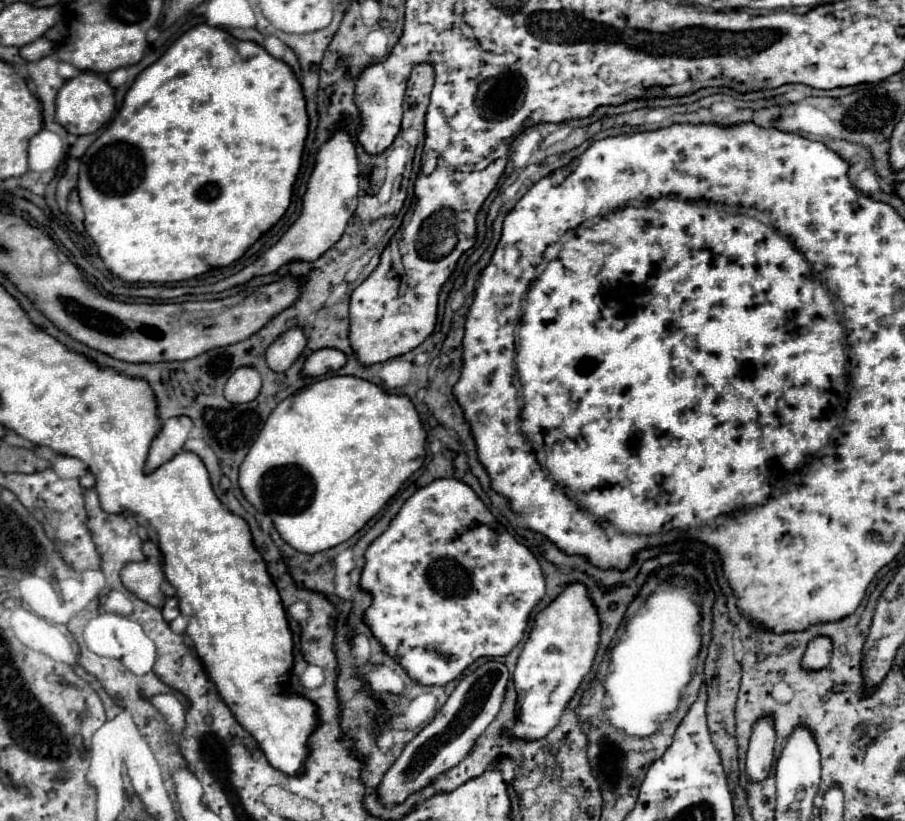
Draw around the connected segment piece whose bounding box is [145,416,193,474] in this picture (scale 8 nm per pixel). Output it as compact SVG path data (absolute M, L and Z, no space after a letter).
M187 416L163 420L159 434L155 436L149 448L149 456L145 462L145 474L155 472L159 466L163 466L175 454L181 452L191 428L193 428L193 422Z

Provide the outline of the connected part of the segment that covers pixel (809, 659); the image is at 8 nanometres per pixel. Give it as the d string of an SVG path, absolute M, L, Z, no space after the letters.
M821 636L821 638L815 638L809 642L809 646L803 654L801 666L807 672L815 672L815 670L825 668L829 664L829 660L831 660L831 640Z

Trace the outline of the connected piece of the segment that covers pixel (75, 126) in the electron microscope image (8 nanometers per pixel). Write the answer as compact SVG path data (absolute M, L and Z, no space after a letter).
M79 72L75 78L65 82L55 98L55 122L59 122L69 134L83 136L103 128L115 110L115 96L109 82L95 72Z

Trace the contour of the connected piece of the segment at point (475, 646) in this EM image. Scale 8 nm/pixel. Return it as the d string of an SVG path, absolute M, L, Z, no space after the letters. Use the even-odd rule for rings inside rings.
M439 478L439 480L433 480L431 484L419 488L411 498L407 498L405 504L401 506L401 510L397 512L397 516L391 520L389 528L379 538L375 538L369 544L369 548L365 550L365 566L361 570L359 588L363 592L371 594L371 606L365 610L363 622L373 632L373 638L377 638L377 642L383 646L383 652L387 656L395 658L413 682L417 682L421 686L445 686L445 684L453 682L455 678L459 678L461 672L465 668L469 668L477 658L481 658L481 656L491 656L491 658L507 656L523 638L529 614L545 594L545 578L543 578L543 572L541 572L537 558L529 552L529 548L519 544L507 530L495 530L497 526L499 524L495 522L491 512L485 508L485 504L477 498L477 494L467 484L463 484L455 478ZM431 646L451 646L451 648L449 648L449 652L439 654Z

